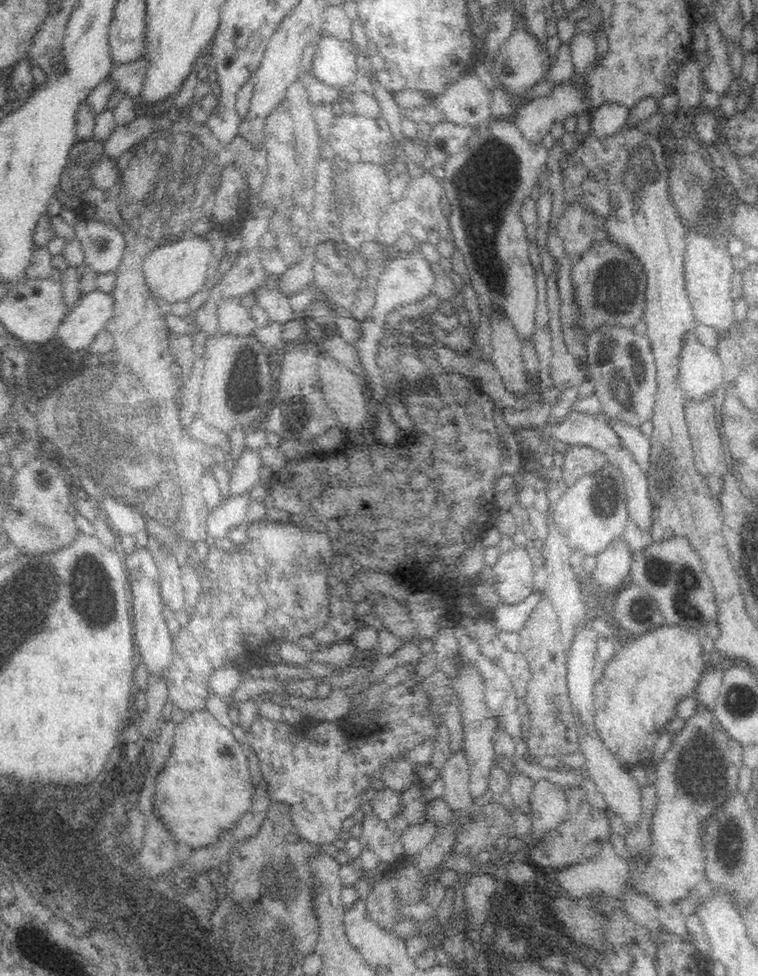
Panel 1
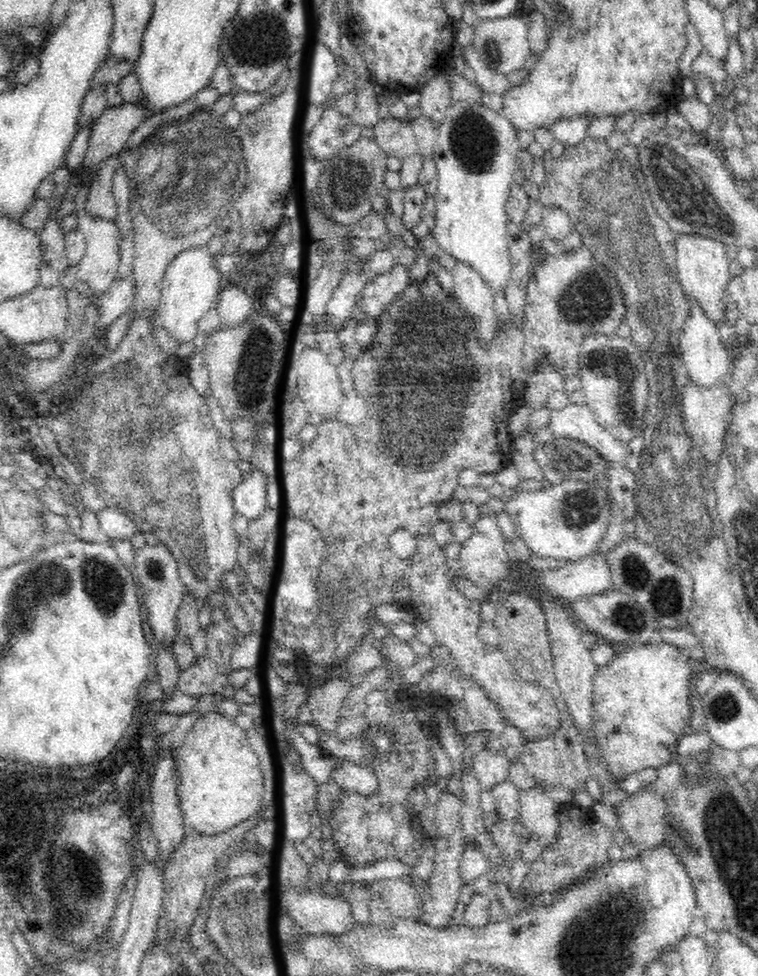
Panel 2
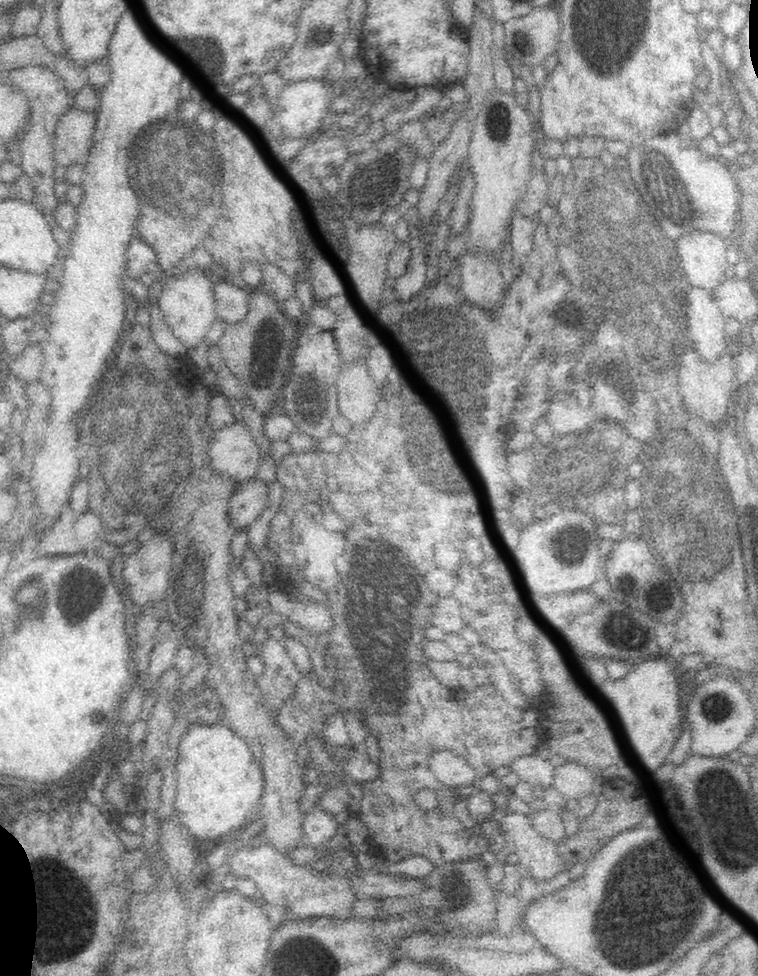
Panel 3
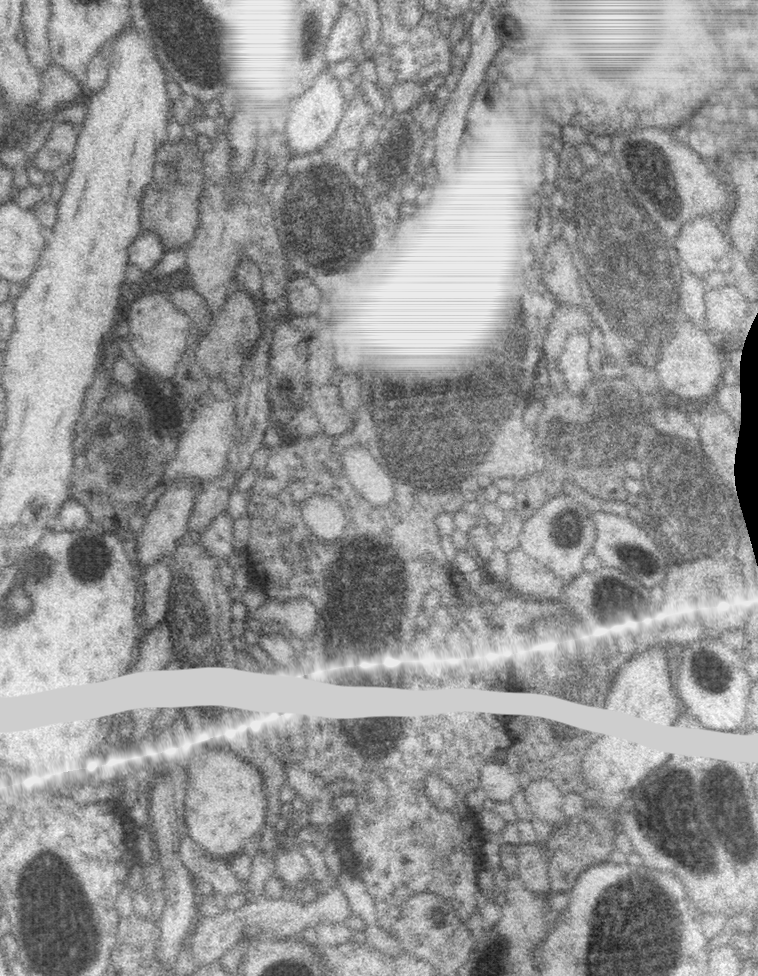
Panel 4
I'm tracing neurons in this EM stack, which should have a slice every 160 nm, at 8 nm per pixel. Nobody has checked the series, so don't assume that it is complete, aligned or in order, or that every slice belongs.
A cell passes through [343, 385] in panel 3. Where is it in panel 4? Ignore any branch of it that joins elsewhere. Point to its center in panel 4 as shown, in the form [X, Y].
[334, 421]

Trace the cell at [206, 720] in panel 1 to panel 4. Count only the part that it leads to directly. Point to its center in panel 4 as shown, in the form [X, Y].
[227, 803]

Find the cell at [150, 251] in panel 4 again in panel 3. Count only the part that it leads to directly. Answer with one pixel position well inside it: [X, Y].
[142, 257]

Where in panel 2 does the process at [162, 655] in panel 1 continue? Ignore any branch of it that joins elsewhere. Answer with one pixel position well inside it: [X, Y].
[157, 567]

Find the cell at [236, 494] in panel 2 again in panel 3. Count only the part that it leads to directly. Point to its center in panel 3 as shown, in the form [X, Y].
[247, 505]

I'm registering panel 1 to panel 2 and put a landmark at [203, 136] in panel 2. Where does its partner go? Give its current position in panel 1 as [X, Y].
[183, 147]

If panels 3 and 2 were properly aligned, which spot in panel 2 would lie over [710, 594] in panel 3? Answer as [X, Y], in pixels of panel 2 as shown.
[703, 590]

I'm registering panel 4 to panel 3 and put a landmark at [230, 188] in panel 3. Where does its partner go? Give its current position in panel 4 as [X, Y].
[219, 195]

